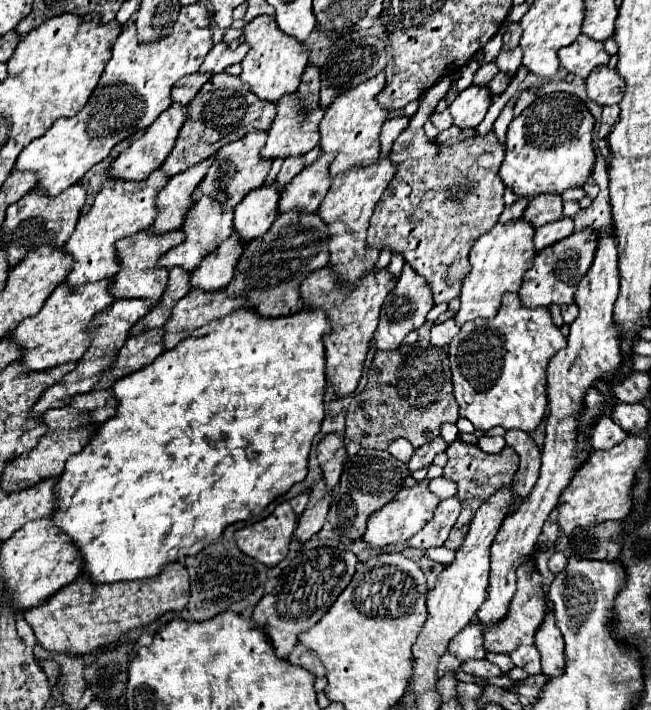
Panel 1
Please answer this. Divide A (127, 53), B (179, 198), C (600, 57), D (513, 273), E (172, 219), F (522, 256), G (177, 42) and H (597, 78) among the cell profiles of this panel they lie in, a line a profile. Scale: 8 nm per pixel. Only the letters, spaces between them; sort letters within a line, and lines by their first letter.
A G
B E
C
D F
H

